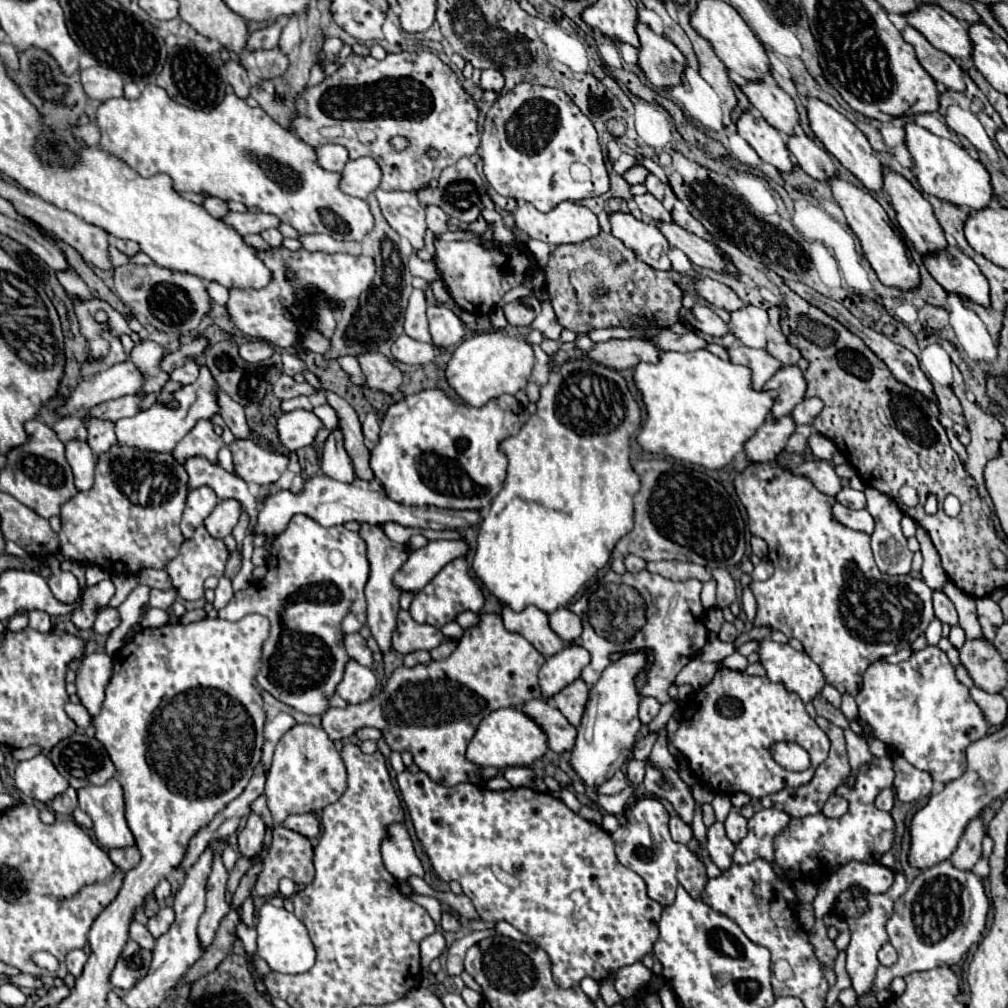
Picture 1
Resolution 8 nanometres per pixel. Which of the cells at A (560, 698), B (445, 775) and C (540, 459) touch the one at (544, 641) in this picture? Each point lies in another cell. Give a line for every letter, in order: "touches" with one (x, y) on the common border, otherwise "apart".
A: apart
B: touches (522, 636)
C: touches (525, 608)

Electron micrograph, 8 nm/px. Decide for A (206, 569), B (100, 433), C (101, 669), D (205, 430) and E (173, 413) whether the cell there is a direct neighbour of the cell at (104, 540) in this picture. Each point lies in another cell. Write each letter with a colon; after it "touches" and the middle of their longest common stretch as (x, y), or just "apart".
A: touches (175, 555)
B: touches (107, 449)
C: apart
D: touches (176, 458)
E: touches (143, 448)

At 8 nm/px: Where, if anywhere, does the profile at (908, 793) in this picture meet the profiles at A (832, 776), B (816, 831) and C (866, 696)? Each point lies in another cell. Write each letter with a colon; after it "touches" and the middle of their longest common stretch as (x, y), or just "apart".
A: apart
B: touches (893, 770)
C: touches (916, 766)

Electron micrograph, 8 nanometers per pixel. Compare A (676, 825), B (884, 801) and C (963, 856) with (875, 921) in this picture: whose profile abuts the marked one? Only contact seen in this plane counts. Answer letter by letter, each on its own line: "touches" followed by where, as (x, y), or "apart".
A: apart
B: apart
C: apart

